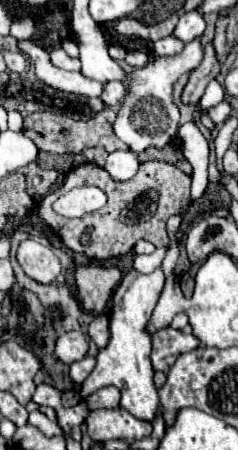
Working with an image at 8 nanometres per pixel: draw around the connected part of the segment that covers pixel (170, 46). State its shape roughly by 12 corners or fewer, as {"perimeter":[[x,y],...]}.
{"perimeter":[[169,35],[153,43],[155,55],[181,53],[183,41]]}

